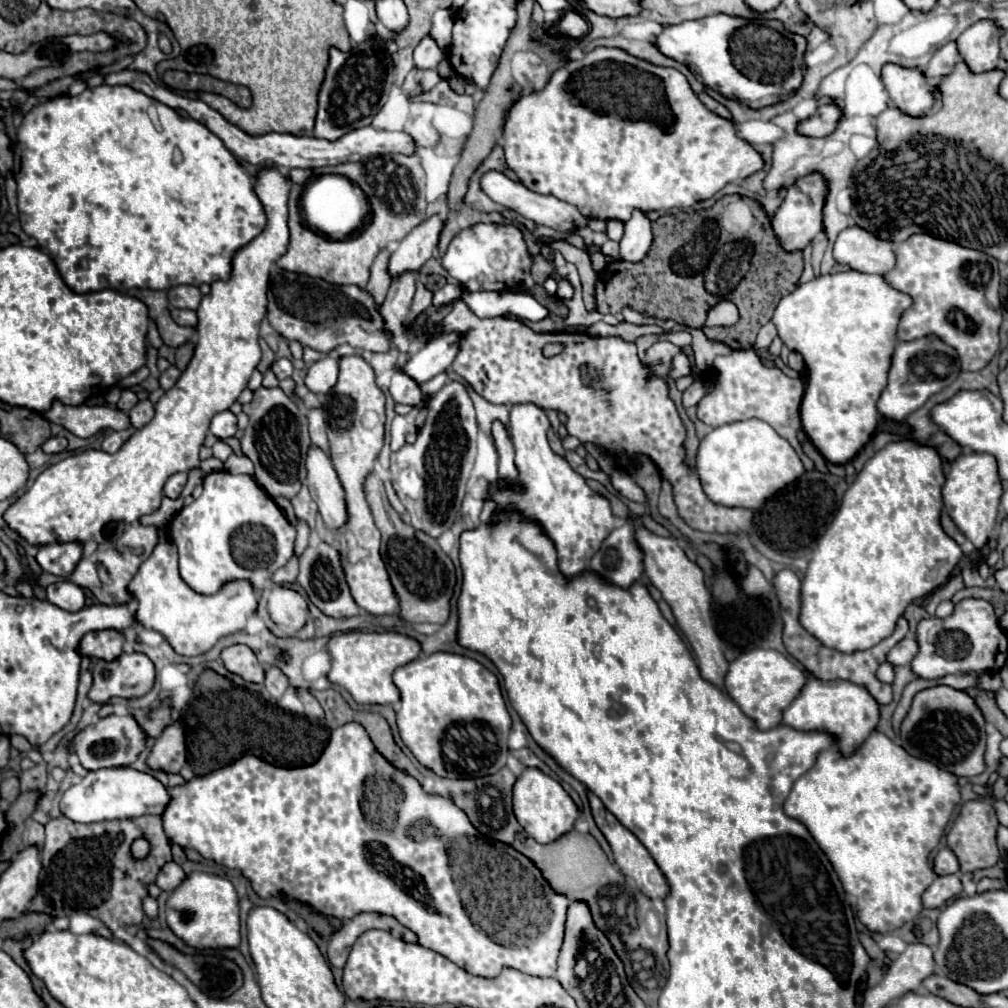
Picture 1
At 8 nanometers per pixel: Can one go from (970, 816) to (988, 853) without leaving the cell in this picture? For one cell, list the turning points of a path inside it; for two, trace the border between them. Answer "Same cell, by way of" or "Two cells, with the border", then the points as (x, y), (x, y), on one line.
Same cell, by way of (986, 835)

